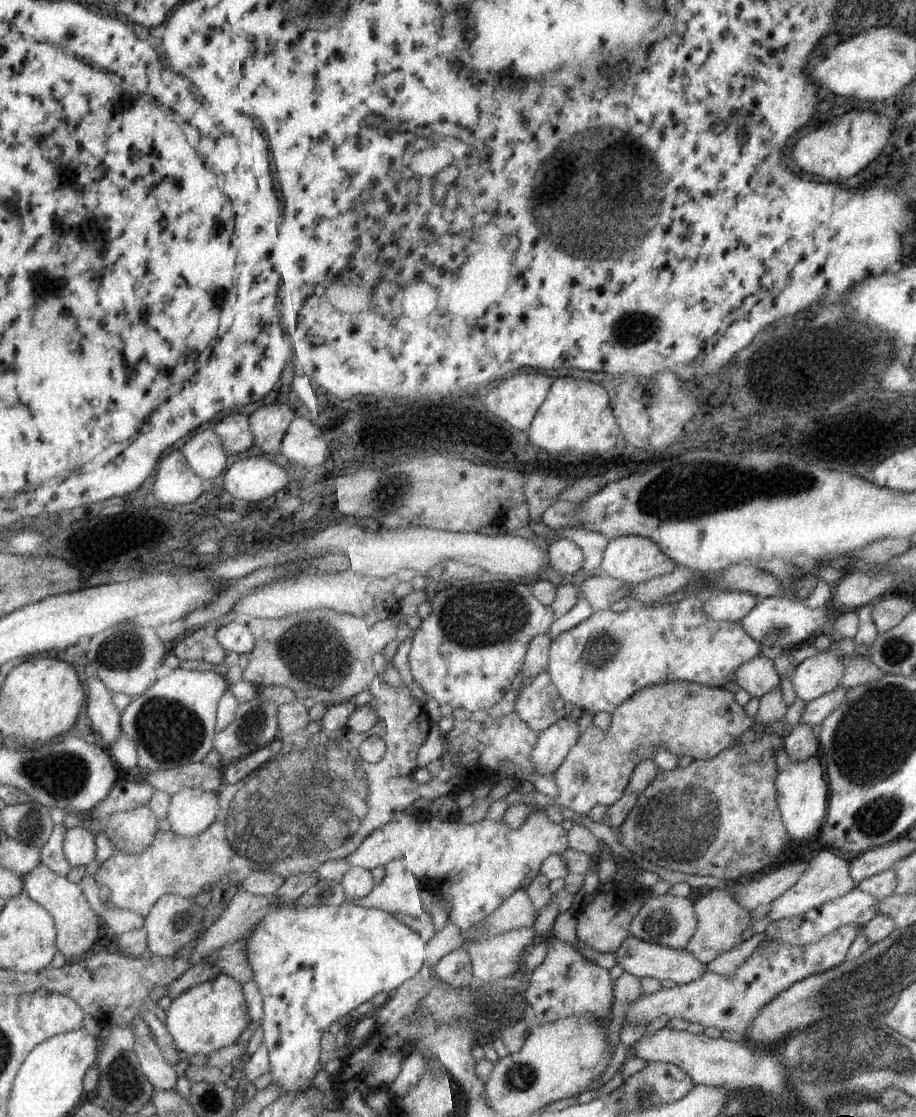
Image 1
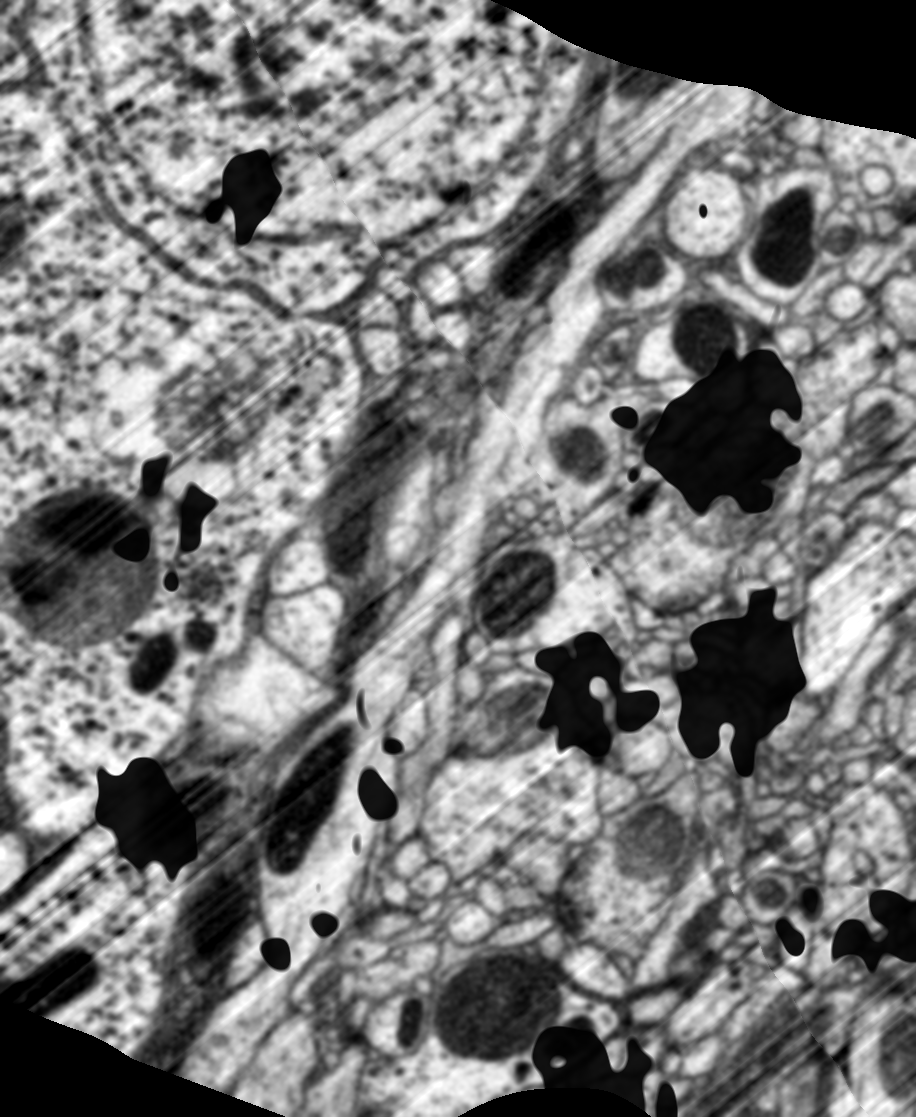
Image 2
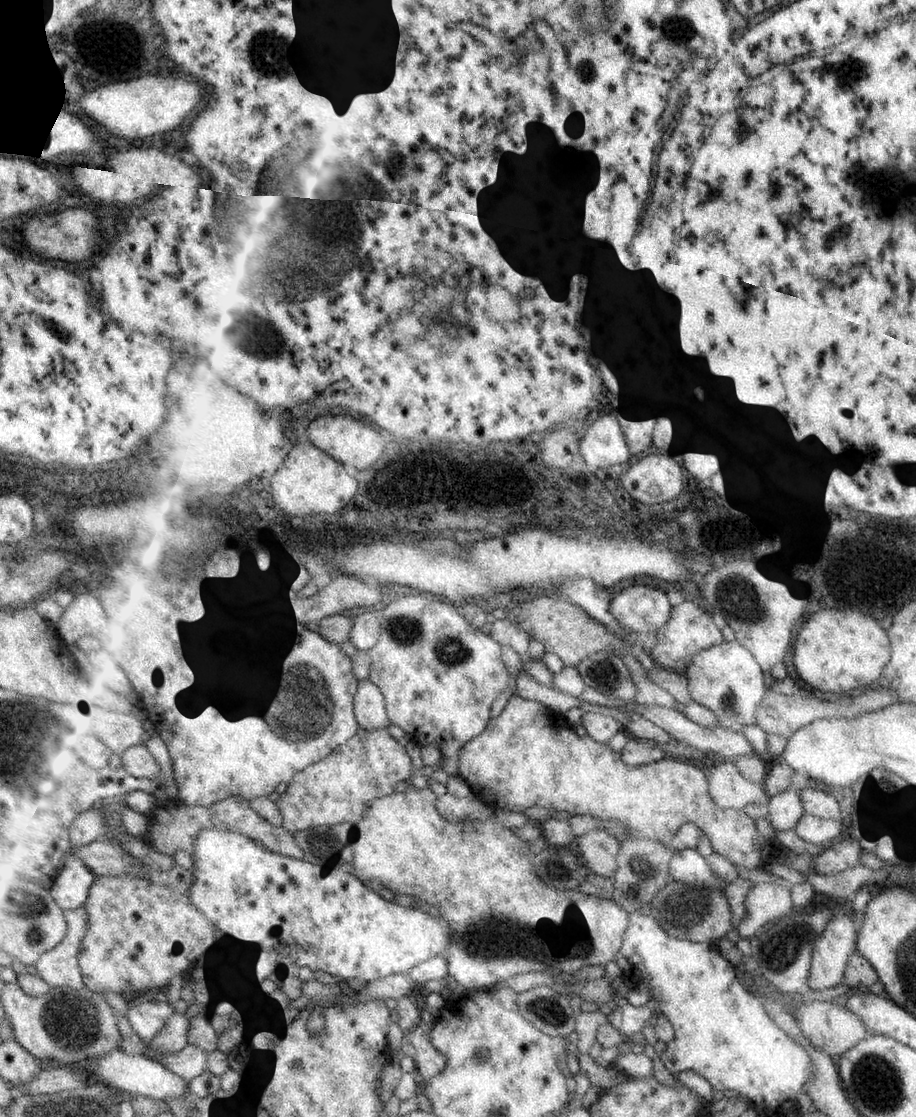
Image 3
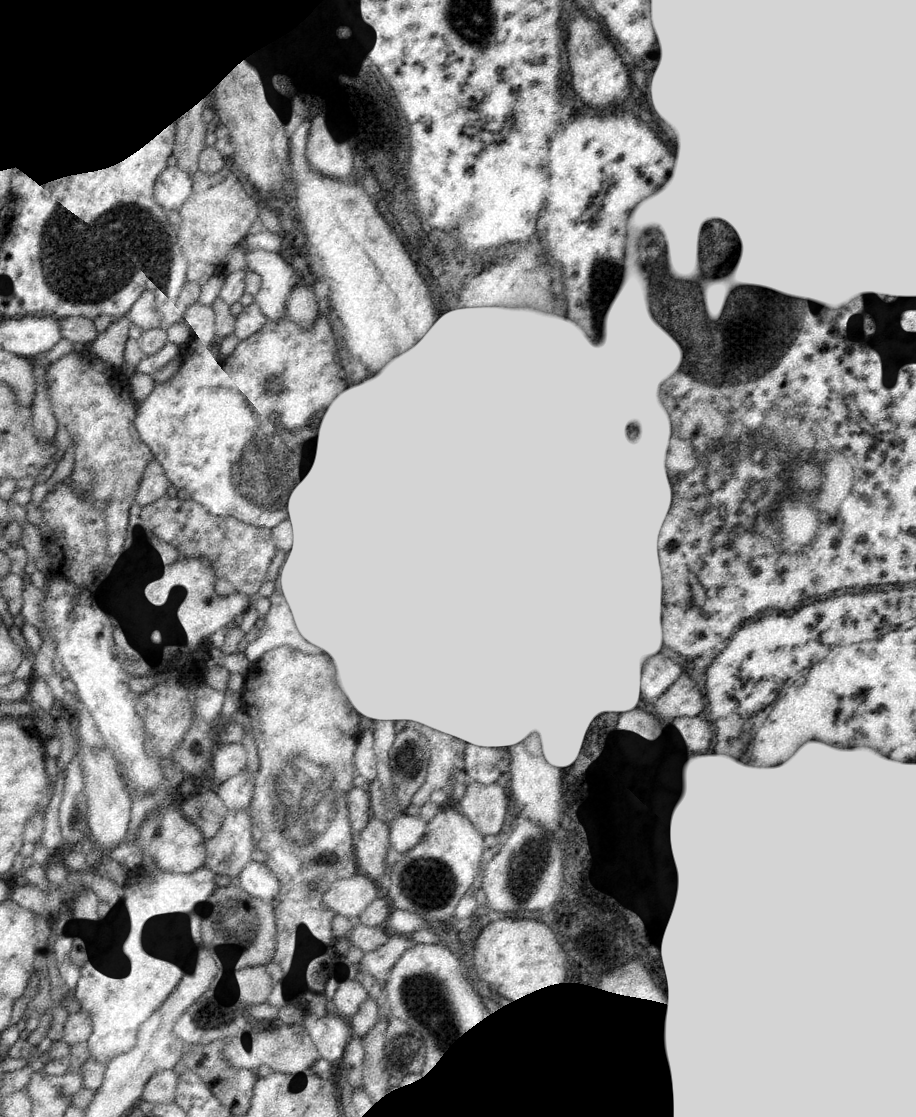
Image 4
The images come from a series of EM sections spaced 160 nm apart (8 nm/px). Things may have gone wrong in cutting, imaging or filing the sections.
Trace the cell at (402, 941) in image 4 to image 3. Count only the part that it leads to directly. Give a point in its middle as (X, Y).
(784, 808)

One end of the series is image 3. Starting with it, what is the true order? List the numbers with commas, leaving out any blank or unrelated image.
3, 4, 2, 1

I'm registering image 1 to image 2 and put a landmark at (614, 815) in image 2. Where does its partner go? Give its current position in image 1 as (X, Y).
(653, 780)

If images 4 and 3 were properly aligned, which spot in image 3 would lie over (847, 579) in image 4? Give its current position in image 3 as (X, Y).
(624, 229)

